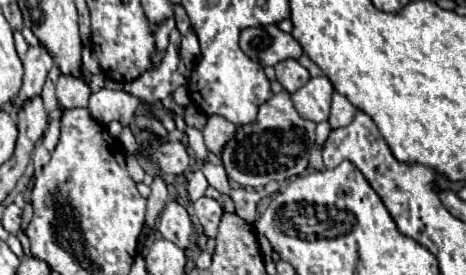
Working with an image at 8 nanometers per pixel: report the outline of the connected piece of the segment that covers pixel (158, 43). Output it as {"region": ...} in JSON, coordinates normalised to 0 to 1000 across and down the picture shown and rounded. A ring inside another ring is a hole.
{"region":[[[358,69],[350,91],[341,91],[341,113],[333,120],[333,185],[328,185],[328,207],[324,207],[324,229],[337,236],[358,178],[358,149],[363,149],[363,113],[376,98],[376,76],[371,69]]]}

